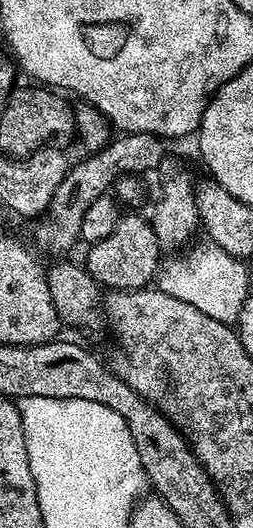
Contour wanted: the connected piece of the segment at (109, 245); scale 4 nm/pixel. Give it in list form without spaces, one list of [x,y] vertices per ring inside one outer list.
[[[136,211],[121,216],[118,227],[106,235],[106,239],[95,242],[88,253],[86,268],[90,276],[105,290],[143,289],[153,284],[158,270],[161,268],[160,240],[152,230],[152,222],[147,216],[139,217]]]

